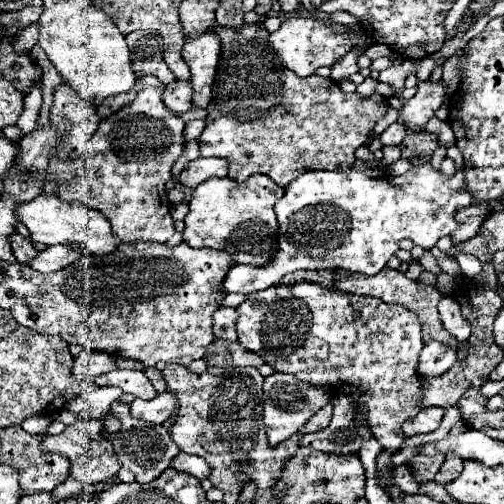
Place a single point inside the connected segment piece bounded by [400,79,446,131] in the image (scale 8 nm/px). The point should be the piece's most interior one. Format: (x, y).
(416, 111)

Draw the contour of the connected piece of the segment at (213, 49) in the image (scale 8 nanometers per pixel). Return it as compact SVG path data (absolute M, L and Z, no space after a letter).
M214 29L192 39L186 37L182 57L192 73L194 87L194 105L208 107L214 83L214 71L218 69L218 59L222 55L222 41Z

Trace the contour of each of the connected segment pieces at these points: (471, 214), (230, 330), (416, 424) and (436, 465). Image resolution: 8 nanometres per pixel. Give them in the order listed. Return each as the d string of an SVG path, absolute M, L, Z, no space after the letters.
M474 203L466 209L460 209L456 215L456 221L460 223L460 227L452 233L452 241L460 243L460 241L472 239L478 233L478 229L482 227L484 219L490 215L490 211L492 211L492 207L488 203Z
M220 307L214 313L214 337L236 341L238 337L236 337L234 321L236 321L236 311L232 307Z
M442 407L422 409L414 419L408 419L408 421L402 425L402 431L404 431L406 437L420 435L420 433L430 433L430 431L438 429L442 417L444 417L444 409L442 409Z
M438 453L434 457L424 457L424 455L416 455L410 459L410 467L414 471L414 477L418 477L418 483L428 483L434 481L436 473L440 471L444 463L444 453Z

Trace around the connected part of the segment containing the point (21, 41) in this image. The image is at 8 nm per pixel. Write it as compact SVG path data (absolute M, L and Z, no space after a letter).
M38 23L28 25L28 27L18 35L18 39L14 41L14 51L16 51L16 53L28 53L36 43L38 43Z

